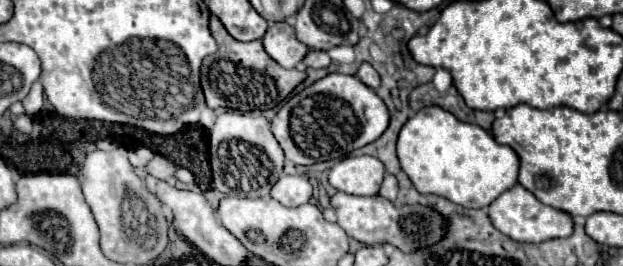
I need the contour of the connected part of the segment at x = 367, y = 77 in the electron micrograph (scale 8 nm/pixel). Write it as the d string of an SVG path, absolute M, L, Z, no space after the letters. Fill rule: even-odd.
M362 63L358 69L358 77L362 83L366 83L368 87L372 87L374 91L380 87L380 75L376 73L376 69L370 63Z

